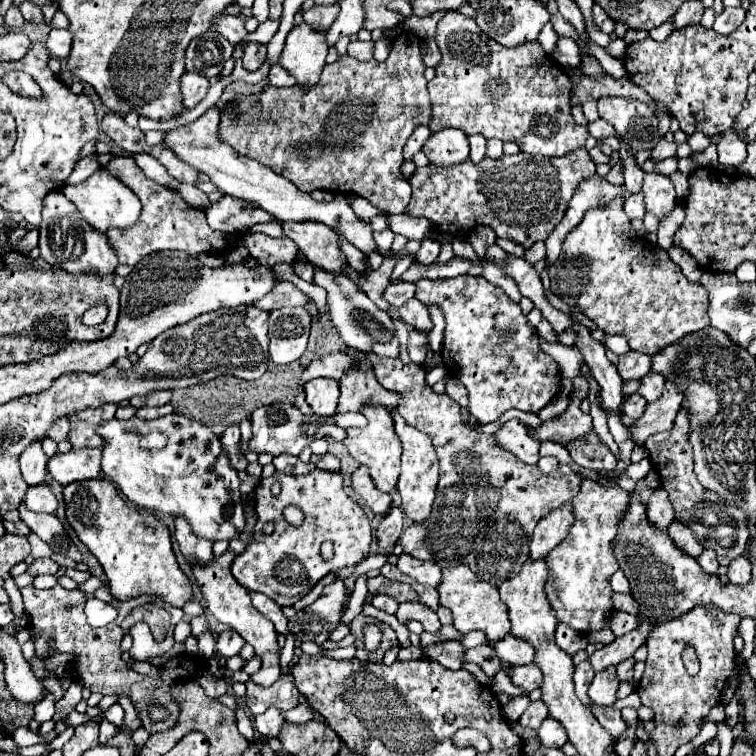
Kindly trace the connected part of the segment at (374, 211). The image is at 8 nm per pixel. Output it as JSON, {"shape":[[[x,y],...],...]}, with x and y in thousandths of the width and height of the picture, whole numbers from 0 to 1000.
{"shape":[[[464,261],[464,274],[470,276],[470,282],[475,287],[496,287],[496,284],[504,284],[504,279],[493,271],[488,271],[485,266],[480,266],[480,261]]]}

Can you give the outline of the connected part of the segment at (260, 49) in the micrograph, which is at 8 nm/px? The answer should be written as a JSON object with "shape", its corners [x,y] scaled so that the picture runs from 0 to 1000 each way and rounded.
{"shape":[[[329,57],[321,67],[321,89],[327,94],[340,94],[348,81],[351,81],[351,73],[353,73],[353,62],[351,60],[343,60],[343,57]]]}

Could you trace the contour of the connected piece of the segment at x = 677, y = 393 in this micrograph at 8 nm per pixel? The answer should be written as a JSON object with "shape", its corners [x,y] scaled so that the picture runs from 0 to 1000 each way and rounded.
{"shape":[[[880,504],[877,522],[866,533],[858,533],[851,552],[845,557],[840,557],[840,562],[832,567],[837,583],[843,589],[851,589],[858,575],[885,570],[890,565],[896,544],[903,538],[906,528],[909,528],[906,520],[898,512],[893,512],[890,504]]]}

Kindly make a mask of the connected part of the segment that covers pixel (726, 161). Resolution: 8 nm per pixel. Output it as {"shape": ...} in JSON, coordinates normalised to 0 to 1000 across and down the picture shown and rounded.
{"shape":[[[956,179],[954,189],[948,192],[951,202],[951,218],[975,218],[985,210],[985,192],[975,179]]]}

